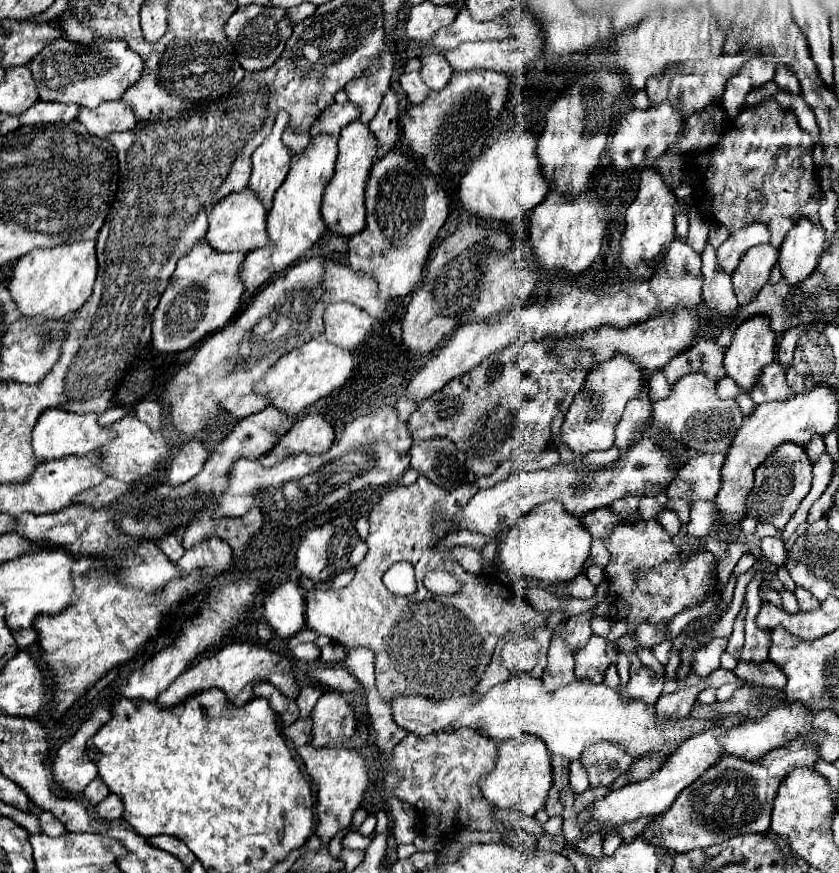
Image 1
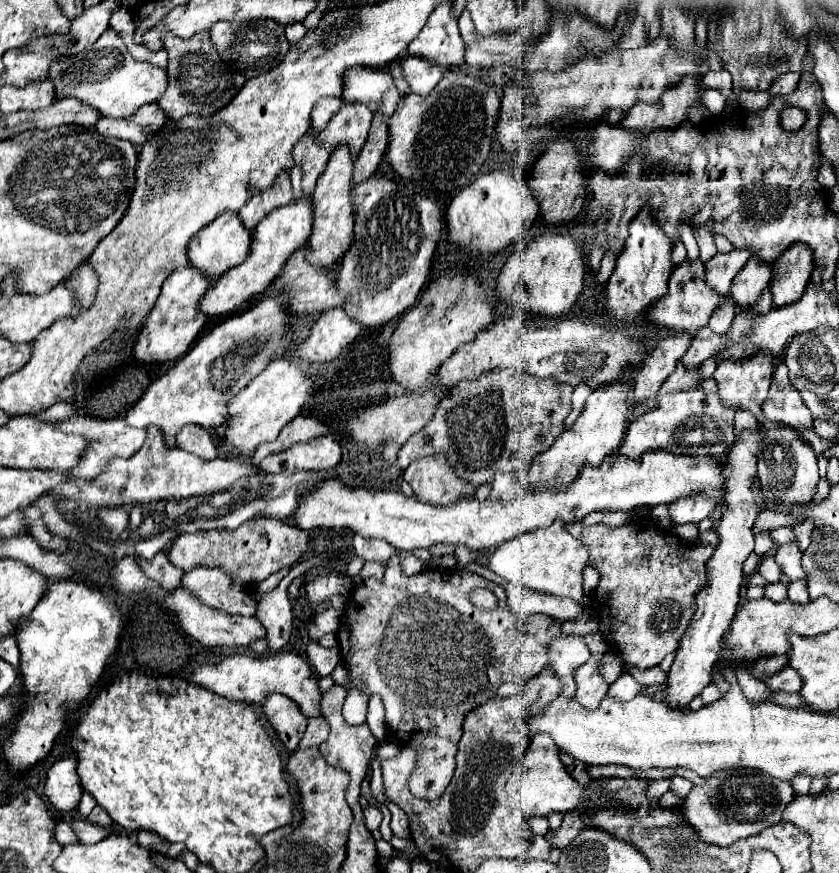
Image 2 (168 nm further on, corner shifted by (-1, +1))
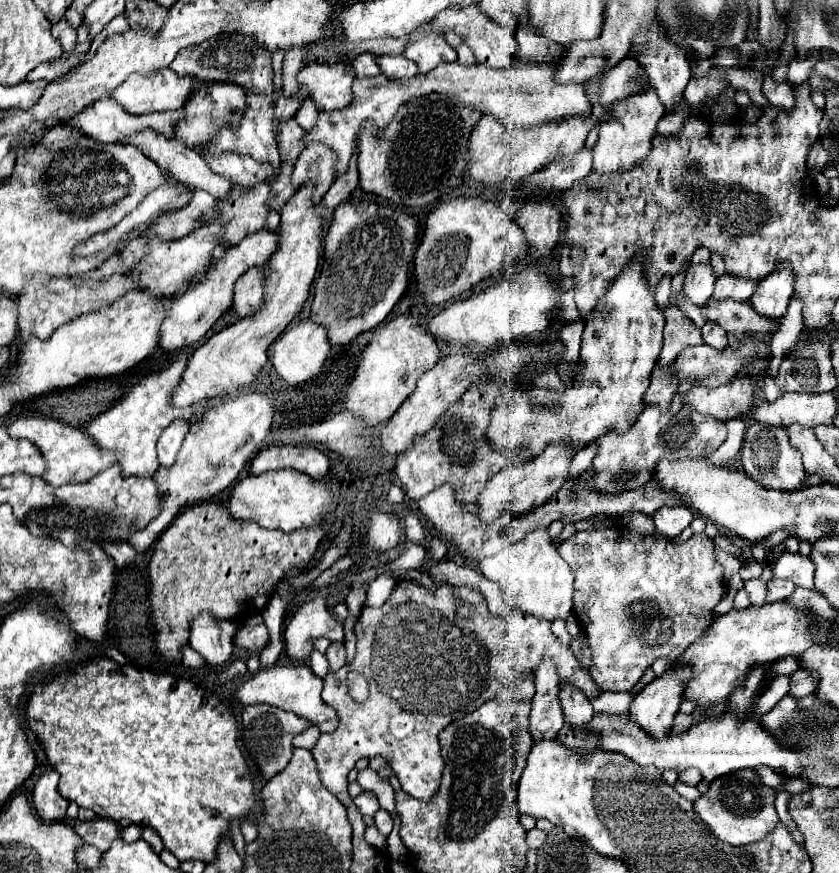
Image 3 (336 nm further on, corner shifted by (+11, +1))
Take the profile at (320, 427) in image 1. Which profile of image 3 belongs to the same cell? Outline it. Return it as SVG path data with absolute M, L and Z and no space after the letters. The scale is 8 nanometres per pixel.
M266 446L250 464L252 474L292 468L314 478L324 478L330 470L330 458L314 446Z

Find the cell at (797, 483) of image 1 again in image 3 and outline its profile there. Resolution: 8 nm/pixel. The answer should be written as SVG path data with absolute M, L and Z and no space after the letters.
M752 422L746 430L744 444L742 444L742 468L764 488L782 490L782 492L792 492L800 488L806 478L800 452L788 444L786 430L780 426L770 426L762 422Z

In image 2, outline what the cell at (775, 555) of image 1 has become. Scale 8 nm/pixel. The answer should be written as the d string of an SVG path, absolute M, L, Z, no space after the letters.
M782 544L782 546L778 546L778 550L774 554L774 560L778 562L778 566L782 568L782 572L790 580L800 580L806 574L806 572L802 572L800 558L802 558L802 552L798 550L796 544Z

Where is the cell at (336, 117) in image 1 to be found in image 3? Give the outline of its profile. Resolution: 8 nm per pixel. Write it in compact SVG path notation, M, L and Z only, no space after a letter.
M284 162L282 164L282 172L278 174L278 180L274 180L274 184L270 184L272 188L272 200L268 202L268 208L272 210L280 210L296 192L294 184L292 184L292 164Z

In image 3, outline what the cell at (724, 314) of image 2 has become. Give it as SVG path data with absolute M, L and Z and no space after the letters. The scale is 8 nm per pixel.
M710 322L710 324L704 324L702 326L702 336L704 336L704 342L716 350L722 350L728 346L728 340L726 340L726 330L716 324L716 322Z

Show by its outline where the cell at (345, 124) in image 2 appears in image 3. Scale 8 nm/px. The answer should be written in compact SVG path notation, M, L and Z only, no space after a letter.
M310 142L300 152L294 164L294 184L298 184L300 188L306 180L312 180L316 184L314 202L318 204L336 178L336 162L338 162L338 156L330 146L320 142L316 144Z

